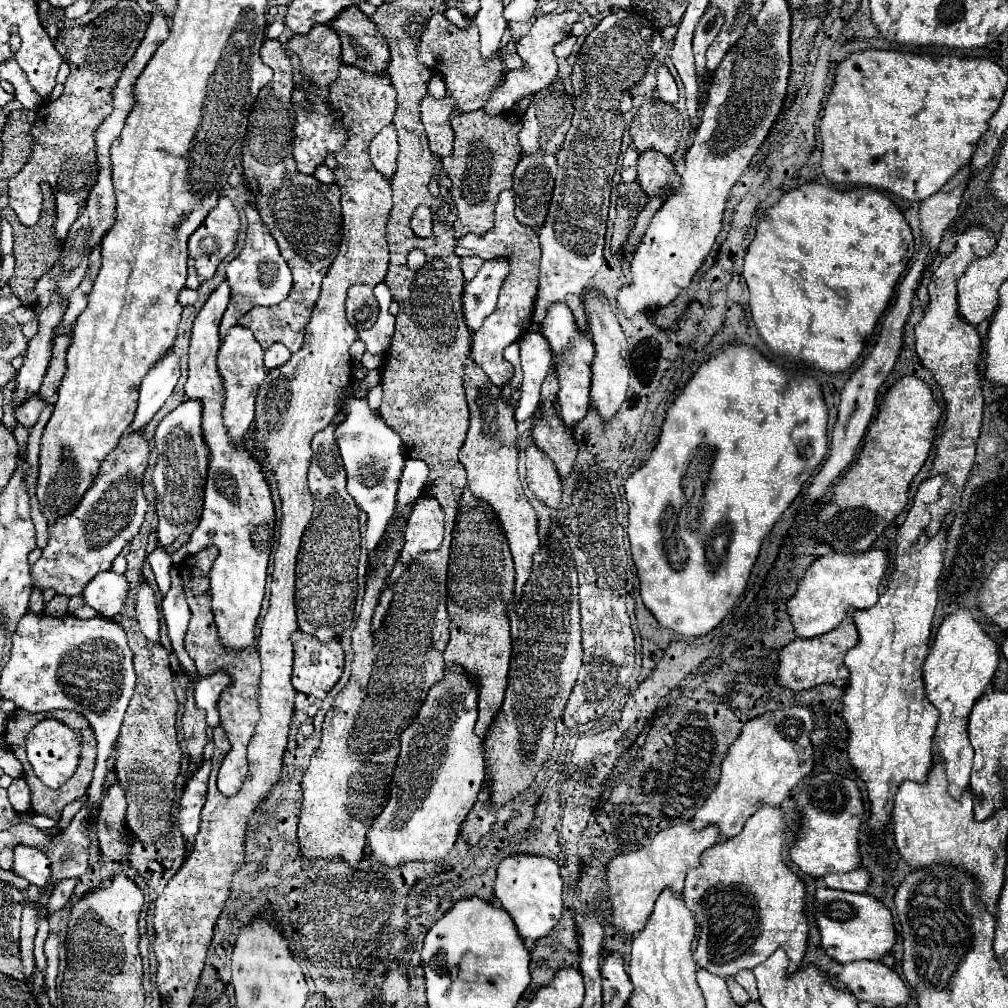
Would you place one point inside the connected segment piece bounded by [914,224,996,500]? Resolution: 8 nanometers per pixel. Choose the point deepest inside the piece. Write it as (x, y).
(950, 347)

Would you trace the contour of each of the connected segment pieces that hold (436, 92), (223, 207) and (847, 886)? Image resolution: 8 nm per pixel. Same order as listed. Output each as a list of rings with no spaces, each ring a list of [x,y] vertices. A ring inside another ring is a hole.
[[[434,74],[434,76],[428,80],[428,84],[426,84],[426,94],[432,96],[432,98],[436,98],[436,100],[440,100],[440,98],[446,96],[446,88],[444,88],[444,82],[442,82],[440,76]]]
[[[220,198],[218,206],[206,216],[204,224],[188,240],[188,252],[200,278],[214,276],[220,260],[232,252],[238,230],[238,210],[228,198]]]
[[[858,868],[854,872],[846,872],[846,874],[824,876],[824,882],[826,882],[828,888],[864,894],[868,890],[868,886],[870,886],[870,874],[864,872],[864,868]]]

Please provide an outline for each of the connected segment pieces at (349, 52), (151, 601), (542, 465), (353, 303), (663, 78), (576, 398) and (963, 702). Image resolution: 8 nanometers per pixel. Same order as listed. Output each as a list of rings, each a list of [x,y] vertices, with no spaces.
[[[358,8],[340,12],[330,24],[342,42],[342,62],[354,64],[366,72],[378,74],[388,68],[388,46],[378,34],[374,22]]]
[[[140,578],[140,582],[136,584],[136,618],[148,640],[158,642],[156,596],[152,586],[146,582],[146,578]]]
[[[532,442],[526,448],[526,480],[534,496],[552,510],[560,510],[562,504],[562,482],[552,462]]]
[[[352,286],[346,298],[346,316],[354,326],[370,326],[378,316],[378,302],[370,286]]]
[[[662,66],[658,70],[658,86],[656,86],[656,92],[658,92],[658,98],[664,100],[664,102],[678,102],[678,86],[672,78],[672,74],[666,70],[666,66]]]
[[[554,302],[548,308],[548,314],[540,326],[542,334],[550,342],[550,348],[556,352],[556,372],[560,382],[558,392],[558,410],[560,418],[568,428],[572,428],[576,422],[580,422],[588,408],[590,408],[590,384],[592,384],[592,356],[594,356],[594,344],[586,340],[586,336],[576,328],[570,308],[564,302]]]
[[[958,604],[956,612],[948,614],[936,634],[934,646],[924,664],[924,684],[928,700],[940,710],[940,720],[936,728],[938,756],[946,762],[948,790],[958,800],[968,786],[974,750],[968,740],[966,724],[974,702],[986,692],[992,676],[998,668],[998,646],[994,638],[984,632],[984,626],[972,616],[966,604]]]

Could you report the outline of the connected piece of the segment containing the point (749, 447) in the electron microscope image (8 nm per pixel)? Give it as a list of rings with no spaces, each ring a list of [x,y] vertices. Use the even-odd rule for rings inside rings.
[[[736,344],[724,346],[722,352],[712,354],[710,360],[698,368],[694,378],[684,386],[684,390],[678,394],[678,398],[670,406],[664,426],[662,426],[660,440],[658,440],[656,448],[652,450],[648,462],[640,470],[636,470],[624,484],[626,500],[630,506],[628,538],[630,538],[630,546],[632,546],[632,560],[638,570],[638,578],[640,578],[640,596],[642,596],[644,606],[654,614],[654,618],[658,620],[658,624],[662,628],[668,628],[684,638],[706,636],[732,610],[734,602],[746,588],[748,576],[758,560],[764,538],[772,532],[774,524],[780,520],[784,510],[800,494],[802,484],[810,478],[810,474],[818,468],[818,464],[826,456],[826,450],[828,450],[826,422],[828,422],[828,410],[822,400],[820,384],[814,378],[792,376],[792,374],[784,372],[782,368],[774,366],[764,356],[760,356],[754,348],[736,346]]]

